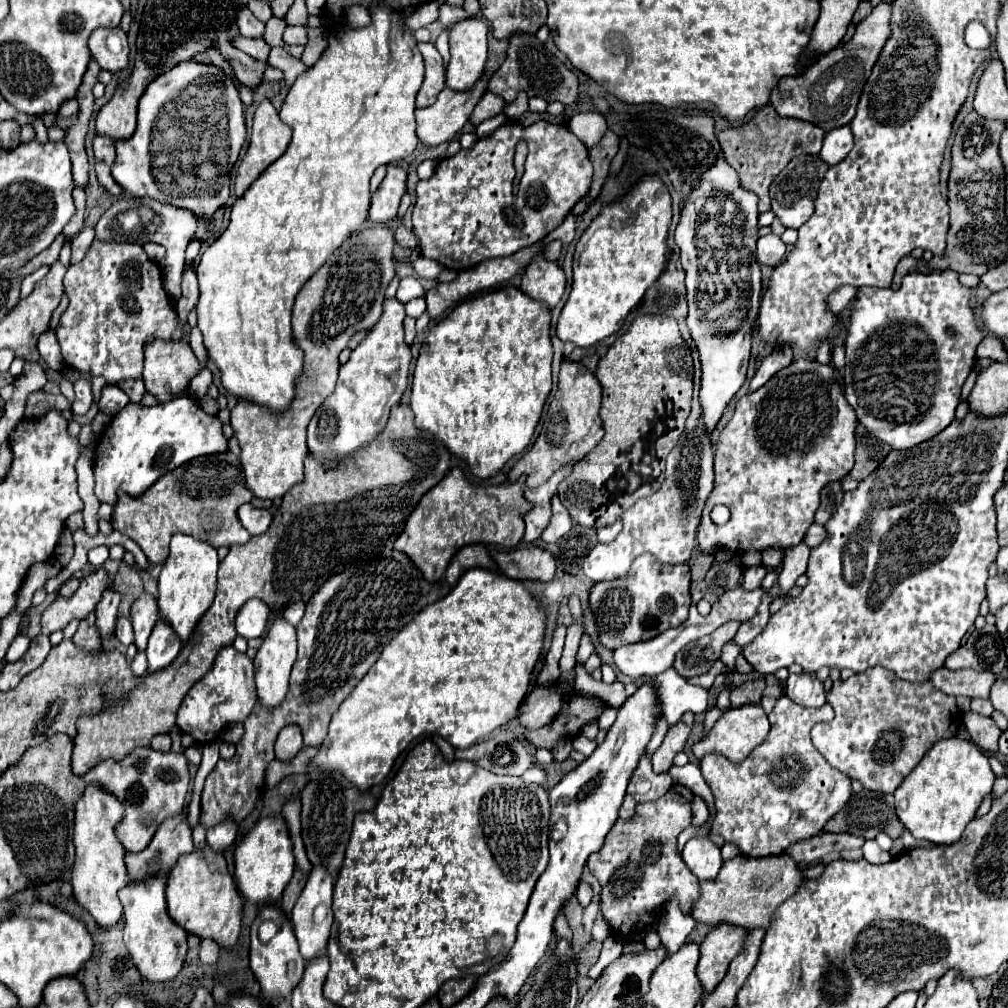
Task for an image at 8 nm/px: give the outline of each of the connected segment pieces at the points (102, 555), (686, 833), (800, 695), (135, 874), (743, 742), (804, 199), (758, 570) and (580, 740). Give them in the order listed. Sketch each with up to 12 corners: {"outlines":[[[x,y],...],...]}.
{"outlines":[[[94,547],[88,553],[92,565],[100,565],[108,559],[110,547]],[[688,827],[678,837],[678,851],[690,837],[708,835],[706,827]],[[816,673],[790,675],[786,695],[804,707],[826,703]],[[188,807],[168,817],[144,851],[126,853],[128,877],[170,871],[194,851]],[[762,705],[736,707],[694,745],[740,763],[766,739]],[[792,159],[770,185],[772,211],[800,229],[814,213],[828,165]],[[766,565],[748,567],[744,571],[744,589],[760,587]],[[582,733],[574,737],[574,749],[586,757],[596,749],[596,739]]]}

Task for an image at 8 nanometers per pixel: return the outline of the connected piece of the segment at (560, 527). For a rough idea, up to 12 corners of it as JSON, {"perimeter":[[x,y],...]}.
{"perimeter":[[552,497],[552,519],[542,541],[556,543],[570,531],[570,519],[560,499]]}

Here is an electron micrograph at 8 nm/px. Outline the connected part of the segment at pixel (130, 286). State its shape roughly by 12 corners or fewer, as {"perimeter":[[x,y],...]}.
{"perimeter":[[94,239],[68,267],[62,357],[108,385],[178,323],[158,263]]}

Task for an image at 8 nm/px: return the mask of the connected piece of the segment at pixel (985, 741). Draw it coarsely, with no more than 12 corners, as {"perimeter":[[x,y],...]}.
{"perimeter":[[964,715],[970,739],[988,753],[998,751],[1000,729],[990,717]]}

